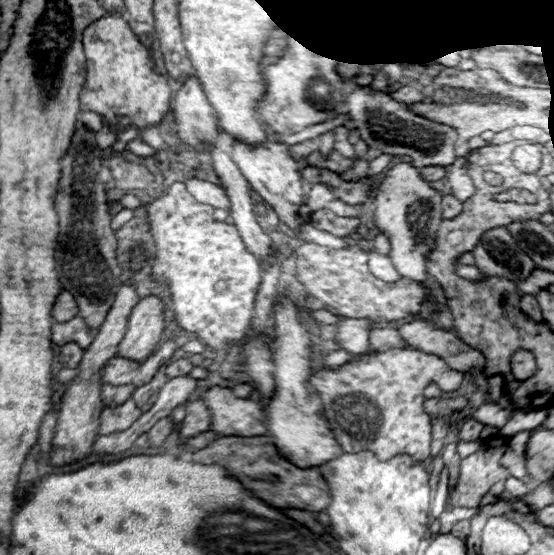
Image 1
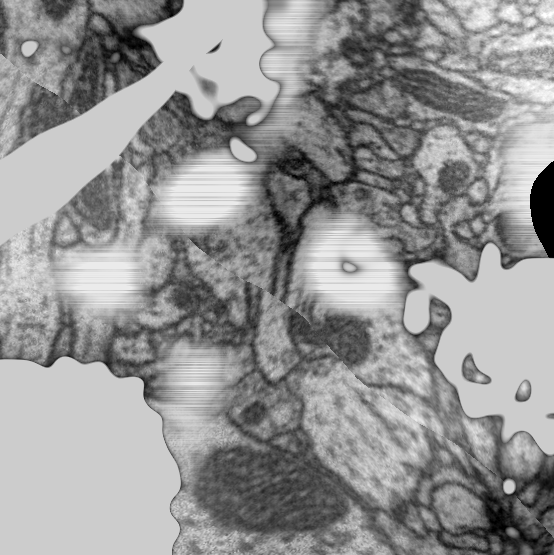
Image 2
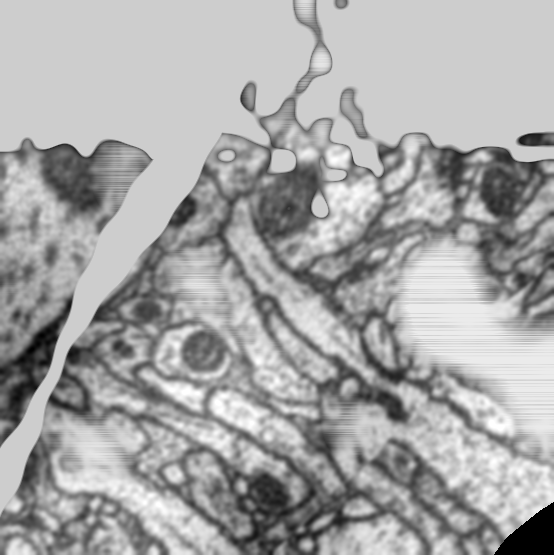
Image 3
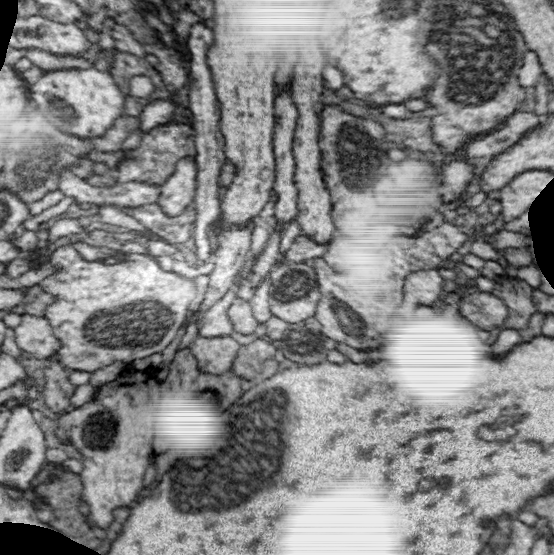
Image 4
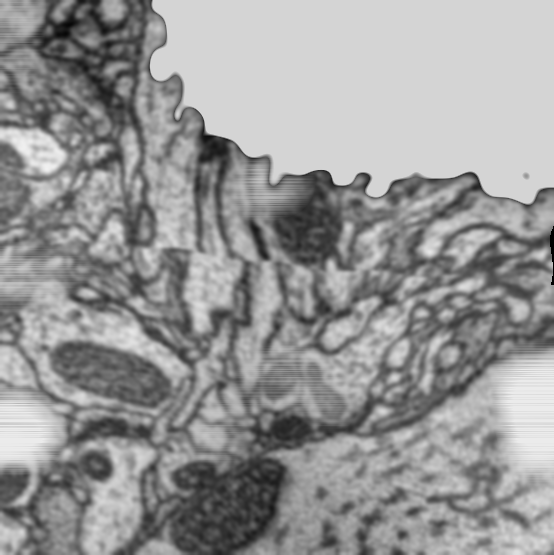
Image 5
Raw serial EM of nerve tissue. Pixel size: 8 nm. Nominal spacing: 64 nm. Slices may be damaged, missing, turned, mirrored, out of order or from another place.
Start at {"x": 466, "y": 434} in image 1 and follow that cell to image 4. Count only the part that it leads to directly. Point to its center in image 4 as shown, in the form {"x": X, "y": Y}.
{"x": 8, "y": 370}

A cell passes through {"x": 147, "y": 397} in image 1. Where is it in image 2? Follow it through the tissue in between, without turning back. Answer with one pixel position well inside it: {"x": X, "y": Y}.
{"x": 165, "y": 337}

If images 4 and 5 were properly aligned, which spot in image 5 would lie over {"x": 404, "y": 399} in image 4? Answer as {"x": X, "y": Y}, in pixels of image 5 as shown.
{"x": 373, "y": 466}

